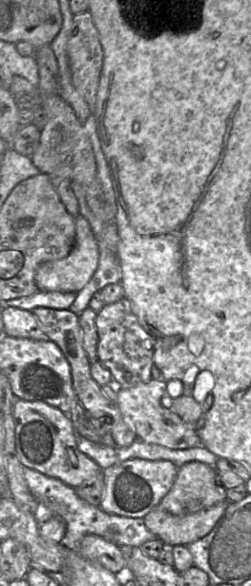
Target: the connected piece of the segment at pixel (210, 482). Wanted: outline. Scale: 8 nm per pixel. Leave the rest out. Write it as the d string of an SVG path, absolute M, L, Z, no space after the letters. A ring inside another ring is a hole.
M192 461L178 468L170 491L157 509L181 516L208 509L227 500L215 467Z

